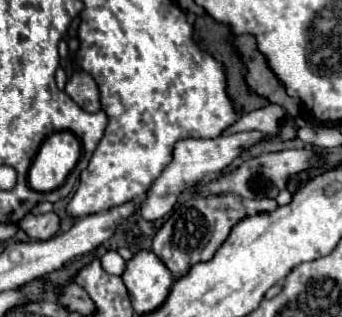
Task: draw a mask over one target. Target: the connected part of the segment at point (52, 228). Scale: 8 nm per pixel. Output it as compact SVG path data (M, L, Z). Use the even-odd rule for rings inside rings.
M51 212L49 216L27 214L27 216L19 222L19 228L25 230L25 232L27 232L31 238L35 238L35 240L49 240L49 238L53 238L53 236L59 232L59 228L61 228L61 218L59 218L55 212ZM35 218L39 218L41 222L39 222L39 224L33 222Z

